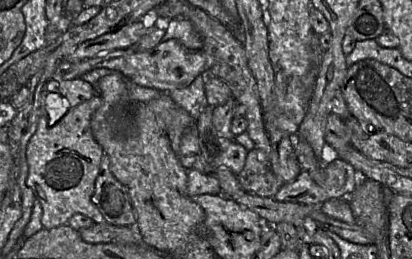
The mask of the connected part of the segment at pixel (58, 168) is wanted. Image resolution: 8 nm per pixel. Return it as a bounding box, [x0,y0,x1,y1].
[26,95,106,229]

